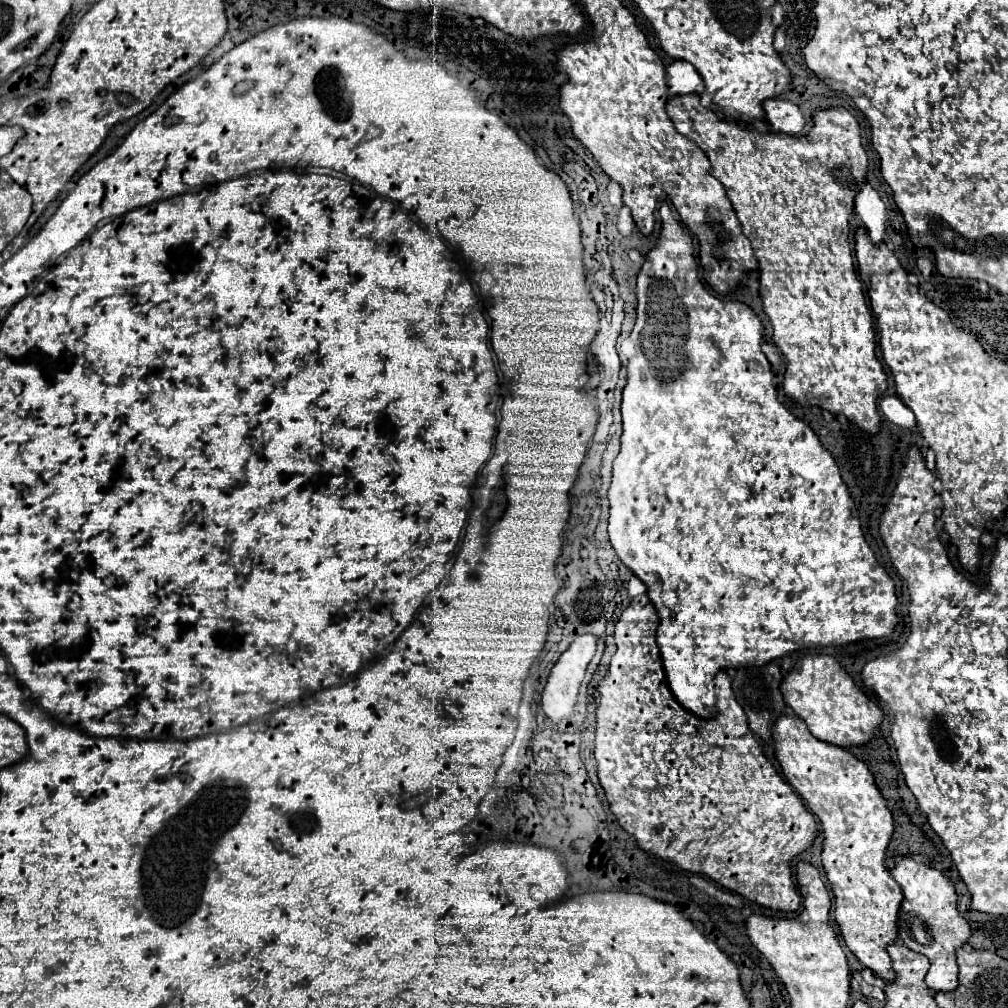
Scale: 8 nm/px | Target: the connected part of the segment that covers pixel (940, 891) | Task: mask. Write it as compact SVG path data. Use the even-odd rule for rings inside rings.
M901 857L891 869L891 875L901 885L903 891L903 901L897 921L899 941L909 949L929 957L931 969L925 975L925 983L933 991L955 989L957 987L955 949L969 939L971 931L969 923L957 911L957 893L951 879L933 867L917 863L913 857Z

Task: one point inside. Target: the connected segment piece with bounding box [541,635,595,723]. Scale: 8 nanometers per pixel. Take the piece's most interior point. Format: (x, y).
(559, 699)

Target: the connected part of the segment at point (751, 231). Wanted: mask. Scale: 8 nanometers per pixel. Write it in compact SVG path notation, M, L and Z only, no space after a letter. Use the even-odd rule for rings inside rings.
M697 93L671 97L667 115L675 129L695 141L711 161L713 175L727 189L727 197L751 241L759 263L759 295L763 311L773 325L773 343L785 359L785 393L801 405L815 405L831 413L843 413L869 433L879 429L877 399L887 389L887 377L875 357L875 327L869 315L861 281L857 279L851 245L849 217L859 185L865 181L867 155L861 147L859 123L843 107L813 111L813 125L807 135L761 133L733 121L727 123L715 111L701 105Z

